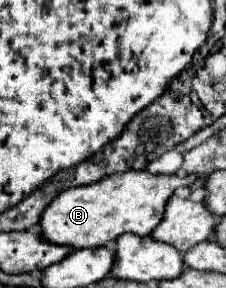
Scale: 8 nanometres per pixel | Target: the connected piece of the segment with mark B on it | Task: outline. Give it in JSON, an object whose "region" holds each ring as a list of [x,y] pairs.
{"region":[[[129,170],[101,178],[95,184],[67,188],[57,194],[55,200],[43,210],[39,222],[41,236],[45,242],[69,246],[73,250],[107,246],[125,232],[147,236],[163,220],[165,204],[171,198],[173,190],[179,186],[191,186],[193,182],[195,176],[153,176],[145,170]]]}

